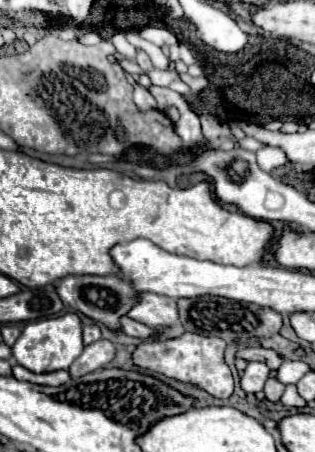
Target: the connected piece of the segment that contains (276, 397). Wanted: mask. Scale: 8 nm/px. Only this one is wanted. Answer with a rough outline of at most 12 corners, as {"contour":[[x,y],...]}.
{"contour":[[270,374],[264,394],[270,402],[280,402],[284,384]]}

